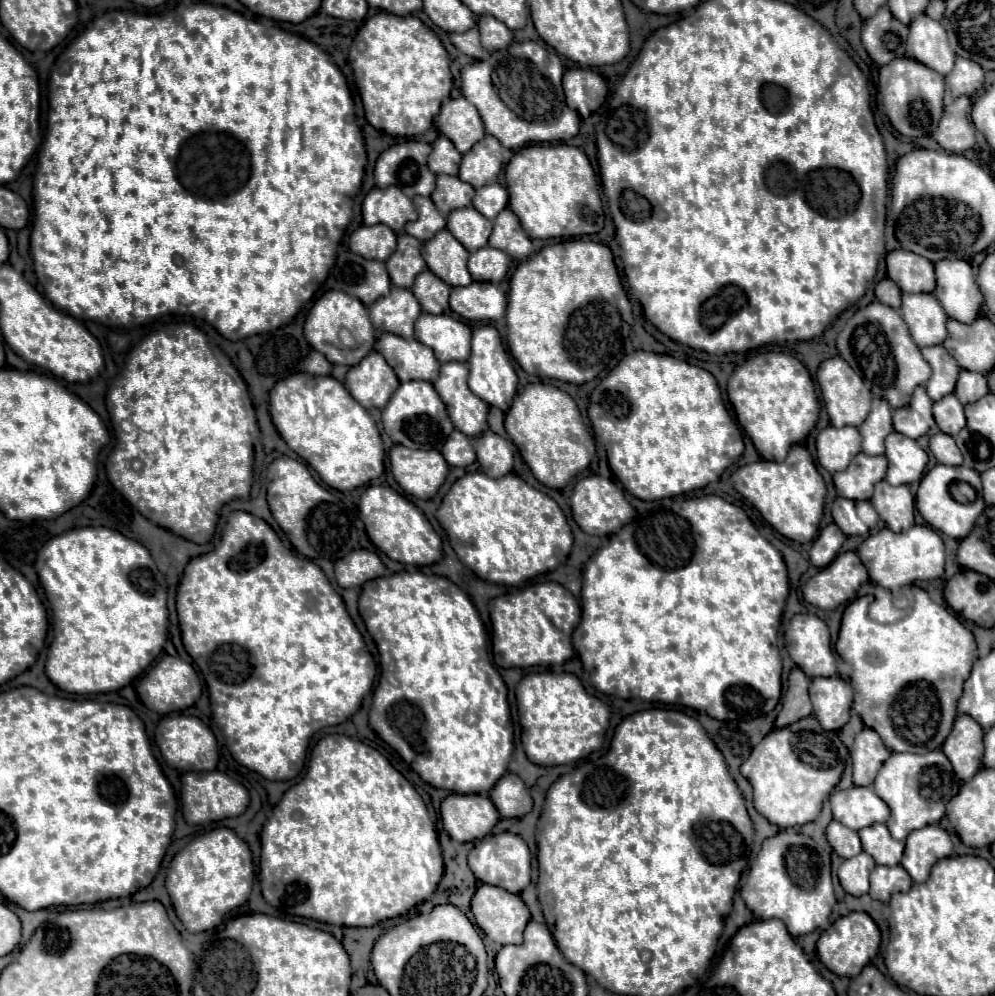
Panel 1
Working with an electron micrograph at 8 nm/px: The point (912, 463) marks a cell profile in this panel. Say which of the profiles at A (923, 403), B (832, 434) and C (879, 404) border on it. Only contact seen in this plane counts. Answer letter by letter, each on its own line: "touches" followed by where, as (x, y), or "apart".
A: touches (906, 435)
B: apart
C: touches (884, 442)

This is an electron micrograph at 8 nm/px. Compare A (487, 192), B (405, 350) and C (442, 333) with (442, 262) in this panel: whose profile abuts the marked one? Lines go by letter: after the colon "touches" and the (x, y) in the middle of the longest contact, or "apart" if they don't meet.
A: apart
B: apart
C: apart

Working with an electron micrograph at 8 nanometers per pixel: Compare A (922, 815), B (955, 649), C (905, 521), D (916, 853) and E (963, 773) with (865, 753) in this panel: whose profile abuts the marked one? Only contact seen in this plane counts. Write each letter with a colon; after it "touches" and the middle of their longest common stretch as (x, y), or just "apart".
A: touches (880, 768)
B: touches (880, 737)
C: apart
D: apart
E: apart

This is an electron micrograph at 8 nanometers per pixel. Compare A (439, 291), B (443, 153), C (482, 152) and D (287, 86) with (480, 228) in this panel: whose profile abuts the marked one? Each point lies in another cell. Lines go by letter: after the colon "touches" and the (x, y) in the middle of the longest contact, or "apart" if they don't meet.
A: apart
B: apart
C: apart
D: apart

